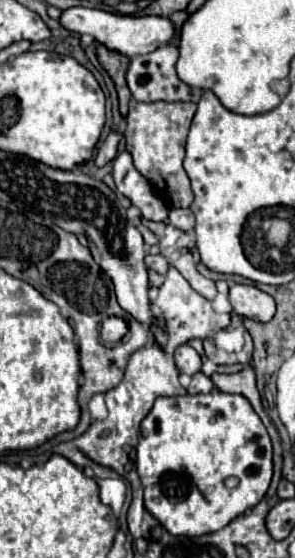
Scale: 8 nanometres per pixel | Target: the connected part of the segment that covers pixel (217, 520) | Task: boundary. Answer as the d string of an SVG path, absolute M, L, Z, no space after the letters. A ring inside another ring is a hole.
M214 388L212 392L208 394L184 394L184 396L160 396L152 410L146 414L146 418L142 420L142 434L140 434L140 442L136 446L136 472L142 480L142 486L144 486L144 506L146 510L158 518L158 522L174 536L202 536L202 534L208 534L208 532L216 532L220 528L224 528L228 522L232 522L236 516L244 514L248 508L256 506L256 502L260 502L270 486L270 480L272 480L272 444L270 444L270 436L264 428L264 424L260 422L258 414L252 410L252 404L240 396L240 394L224 394L220 392L218 388ZM226 478L238 478L238 486L236 488L226 488L224 486L224 480Z

